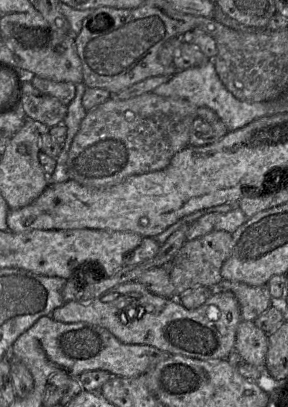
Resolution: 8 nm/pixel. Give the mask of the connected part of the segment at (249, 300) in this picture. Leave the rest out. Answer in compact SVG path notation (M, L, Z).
M222 279L210 287L212 294L230 291L238 300L241 320L254 321L272 305L272 297L266 285L250 286L241 282Z

